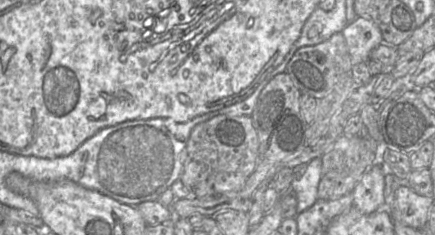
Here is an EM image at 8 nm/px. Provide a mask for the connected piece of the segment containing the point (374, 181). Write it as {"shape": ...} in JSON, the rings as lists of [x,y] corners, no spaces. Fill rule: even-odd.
{"shape":[[[375,165],[356,184],[352,191],[353,206],[360,212],[372,214],[384,208],[386,173],[383,165]]]}

